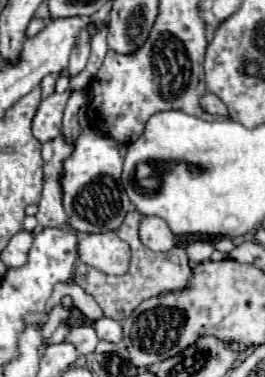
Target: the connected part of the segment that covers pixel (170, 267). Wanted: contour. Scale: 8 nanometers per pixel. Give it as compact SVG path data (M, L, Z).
M133 211L133 213L127 213L125 221L121 223L119 227L119 237L123 241L129 243L131 247L131 267L129 267L129 273L121 275L121 277L115 277L115 275L107 275L107 273L101 273L85 263L79 263L77 269L75 269L75 275L73 275L73 281L87 293L91 295L99 307L103 309L105 317L111 317L115 321L123 321L131 315L131 311L145 299L149 297L155 297L155 295L161 295L161 293L169 293L169 291L179 291L187 285L187 279L191 275L191 267L189 267L189 261L187 261L187 253L183 247L173 247L169 251L151 251L147 249L139 237L137 237L137 221L141 219L141 213Z

